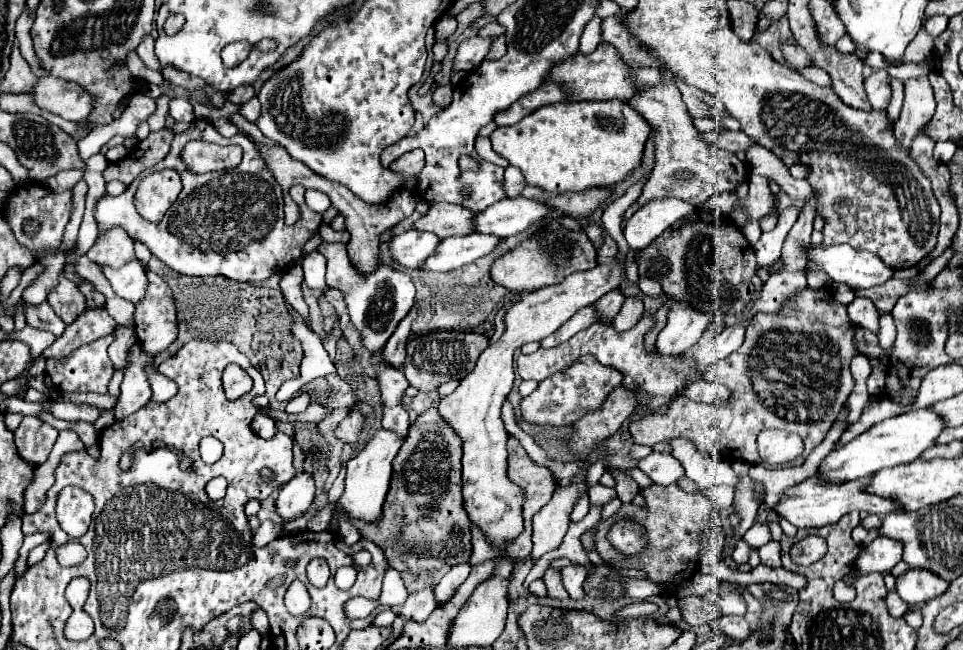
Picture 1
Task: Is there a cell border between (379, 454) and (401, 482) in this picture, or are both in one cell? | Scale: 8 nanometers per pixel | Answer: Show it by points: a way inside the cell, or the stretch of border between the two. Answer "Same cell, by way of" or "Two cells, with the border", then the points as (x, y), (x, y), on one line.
Two cells, with the border (363, 521), (374, 524), (380, 518), (382, 507), (389, 491), (393, 460), (399, 453), (400, 447), (404, 444), (405, 438)

